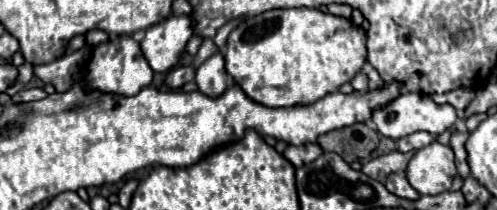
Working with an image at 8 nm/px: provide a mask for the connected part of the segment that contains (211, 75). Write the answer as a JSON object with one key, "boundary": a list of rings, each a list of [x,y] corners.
{"boundary":[[[220,52],[212,54],[198,70],[196,70],[196,84],[198,90],[210,98],[218,98],[222,96],[228,86],[230,86],[230,78],[224,72],[224,58]]]}

